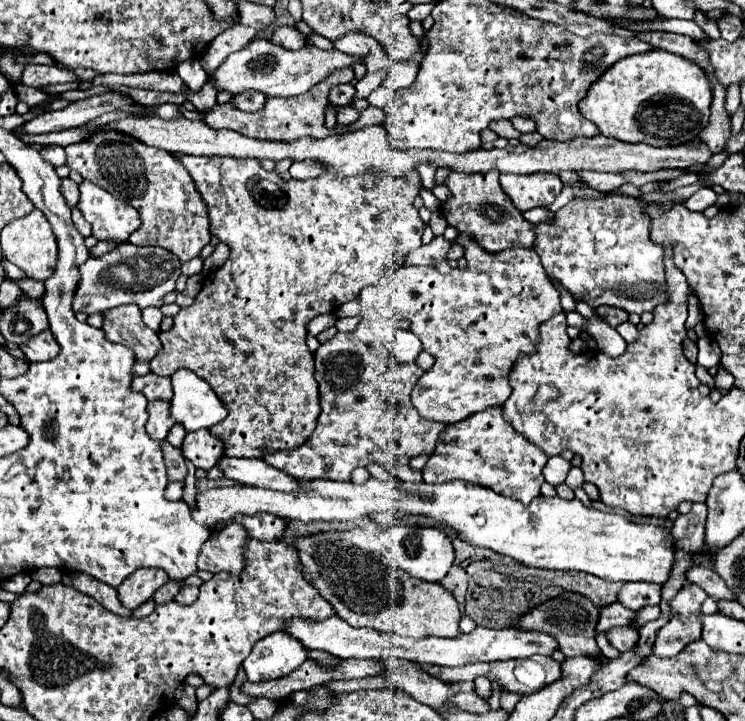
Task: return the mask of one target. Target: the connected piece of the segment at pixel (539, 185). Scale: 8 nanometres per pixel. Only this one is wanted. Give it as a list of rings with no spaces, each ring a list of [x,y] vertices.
[[[501,173],[501,189],[519,211],[527,211],[533,207],[551,205],[555,197],[561,193],[563,183],[555,173],[533,175]]]

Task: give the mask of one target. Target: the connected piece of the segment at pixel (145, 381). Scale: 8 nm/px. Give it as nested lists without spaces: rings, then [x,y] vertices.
[[[153,373],[145,377],[135,377],[131,381],[131,389],[143,393],[147,401],[169,401],[173,397],[171,379],[169,377],[155,377]]]

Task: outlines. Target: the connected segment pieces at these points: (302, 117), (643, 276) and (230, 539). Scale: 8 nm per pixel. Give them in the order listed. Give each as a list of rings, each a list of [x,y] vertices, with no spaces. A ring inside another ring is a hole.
[[[343,69],[339,73],[333,73],[331,77],[327,77],[327,81],[321,81],[319,85],[315,85],[315,89],[309,89],[303,95],[267,99],[267,105],[259,113],[239,113],[239,109],[231,109],[231,105],[215,105],[203,121],[211,129],[233,129],[245,137],[259,139],[259,141],[295,141],[301,137],[323,139],[331,133],[325,127],[323,118],[325,108],[329,103],[329,90],[335,85],[343,85],[349,81],[353,81],[353,71]]]
[[[613,191],[607,197],[599,199],[575,197],[571,203],[561,207],[553,215],[553,219],[533,225],[533,251],[539,255],[547,277],[553,283],[563,285],[573,295],[573,301],[585,301],[593,309],[609,305],[625,309],[627,313],[641,315],[645,311],[653,311],[659,303],[667,301],[663,247],[649,239],[651,221],[647,217],[647,203],[653,201],[637,199],[621,191]]]
[[[229,523],[219,535],[207,539],[199,553],[199,569],[219,573],[227,571],[231,575],[237,575],[243,571],[243,549],[247,545],[249,537],[243,525]]]

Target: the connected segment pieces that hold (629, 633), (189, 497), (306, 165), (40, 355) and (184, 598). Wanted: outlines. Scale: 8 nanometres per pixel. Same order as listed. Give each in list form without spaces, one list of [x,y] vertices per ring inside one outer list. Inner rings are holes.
[[[617,627],[617,629],[609,629],[607,631],[607,639],[609,643],[619,649],[619,651],[627,651],[635,645],[637,641],[637,629],[633,627]]]
[[[185,459],[186,466],[188,468],[188,474],[187,477],[185,478],[185,488],[184,488],[184,493],[182,496],[182,500],[185,501],[189,507],[194,508],[195,505],[195,500],[197,496],[197,489],[195,487],[195,482],[196,482],[196,477],[195,477],[195,466],[191,461],[188,459]]]
[[[305,159],[305,161],[295,161],[289,169],[291,177],[295,179],[313,179],[317,175],[321,175],[327,167],[319,161],[313,161],[313,159]]]
[[[47,331],[47,333],[39,333],[39,337],[31,337],[27,345],[21,345],[21,351],[29,363],[49,361],[59,353],[59,345],[55,337]]]
[[[185,585],[185,587],[181,587],[181,589],[179,589],[179,593],[173,597],[173,601],[189,605],[189,603],[193,603],[193,601],[197,599],[197,595],[199,595],[199,587],[191,587],[191,585]]]

